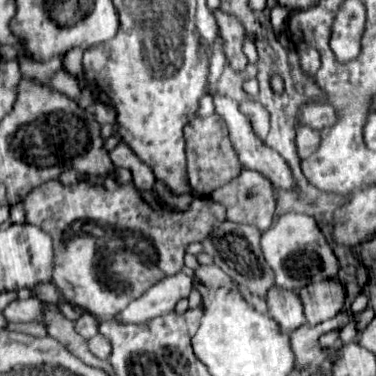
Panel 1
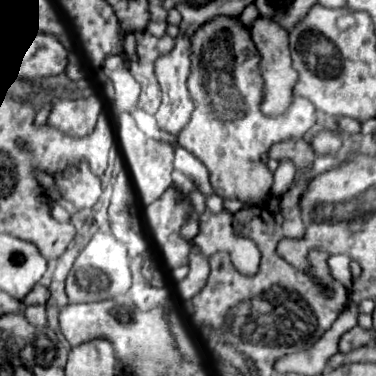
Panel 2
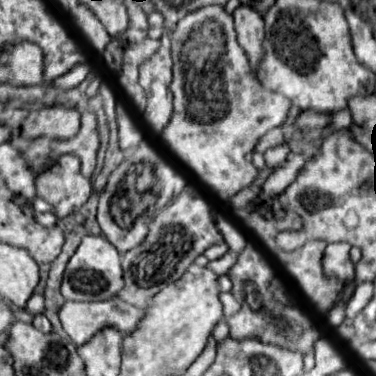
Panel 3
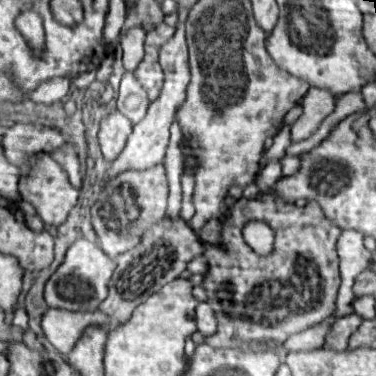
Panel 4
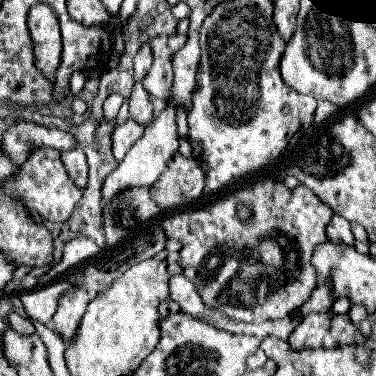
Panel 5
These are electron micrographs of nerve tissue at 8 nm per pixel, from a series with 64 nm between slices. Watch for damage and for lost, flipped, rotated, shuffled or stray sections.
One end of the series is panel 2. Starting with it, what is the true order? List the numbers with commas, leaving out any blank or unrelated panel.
2, 3, 4, 5, 1

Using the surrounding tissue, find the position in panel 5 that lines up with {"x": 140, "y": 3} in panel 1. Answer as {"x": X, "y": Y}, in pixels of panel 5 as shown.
{"x": 258, "y": 45}

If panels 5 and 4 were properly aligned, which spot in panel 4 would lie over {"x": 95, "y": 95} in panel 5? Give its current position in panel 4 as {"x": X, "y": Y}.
{"x": 84, "y": 96}

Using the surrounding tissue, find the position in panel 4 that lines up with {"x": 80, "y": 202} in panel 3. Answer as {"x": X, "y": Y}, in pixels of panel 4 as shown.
{"x": 70, "y": 210}

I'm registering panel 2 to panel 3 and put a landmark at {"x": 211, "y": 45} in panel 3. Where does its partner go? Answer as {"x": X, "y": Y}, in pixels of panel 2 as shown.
{"x": 224, "y": 46}

